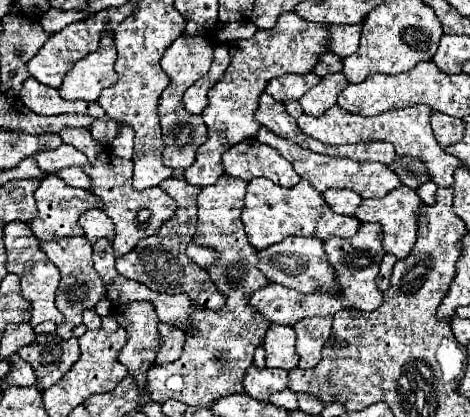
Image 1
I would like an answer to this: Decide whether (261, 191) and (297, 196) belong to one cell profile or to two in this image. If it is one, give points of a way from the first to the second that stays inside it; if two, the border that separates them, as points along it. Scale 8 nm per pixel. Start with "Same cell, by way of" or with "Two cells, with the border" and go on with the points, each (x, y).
Same cell, by way of (279, 196)

